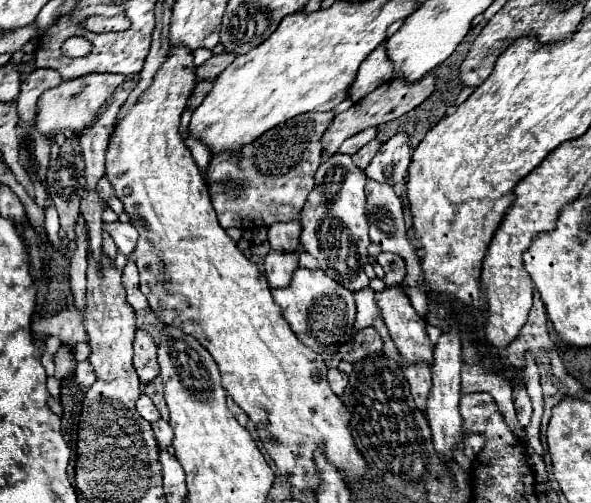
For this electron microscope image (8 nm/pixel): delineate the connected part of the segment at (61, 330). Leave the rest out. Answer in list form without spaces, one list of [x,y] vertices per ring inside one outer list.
[[[69,299],[67,309],[59,311],[53,317],[37,319],[31,325],[31,329],[35,333],[41,333],[41,335],[55,335],[61,343],[69,343],[69,345],[77,345],[79,341],[87,339],[85,329],[83,329],[81,319],[79,319],[79,311],[75,309],[75,305],[73,305],[71,299]]]

